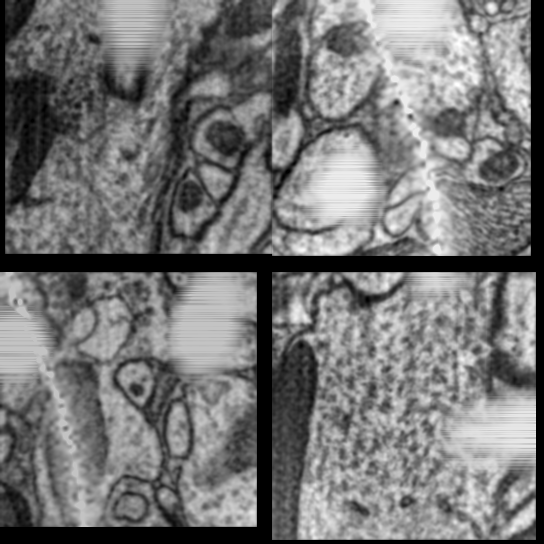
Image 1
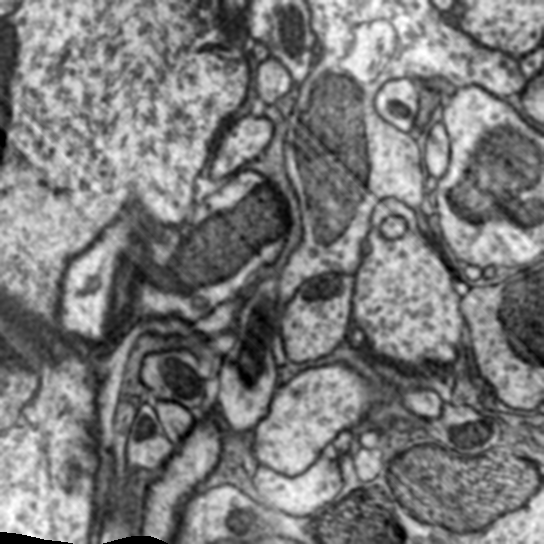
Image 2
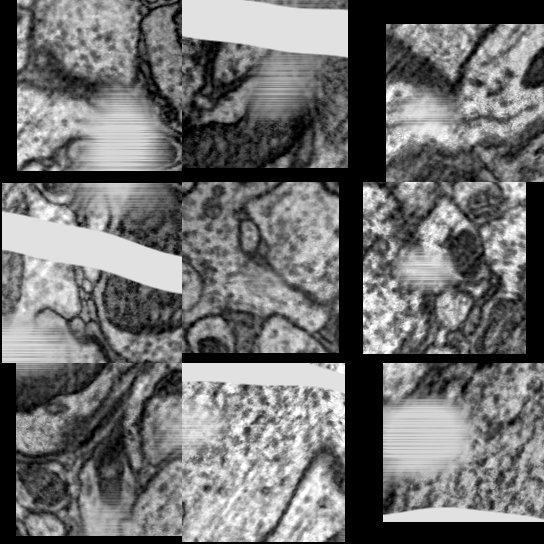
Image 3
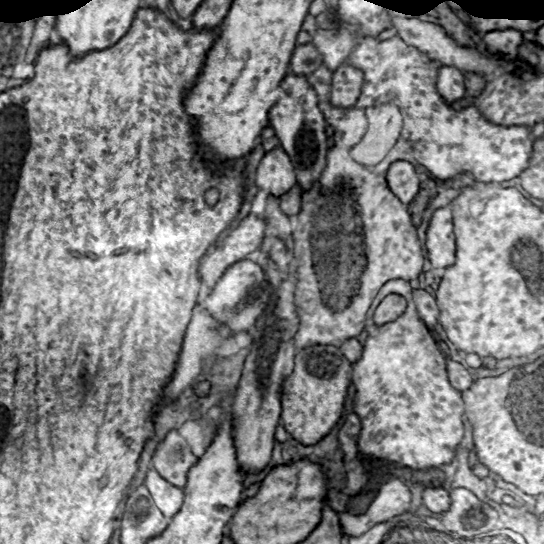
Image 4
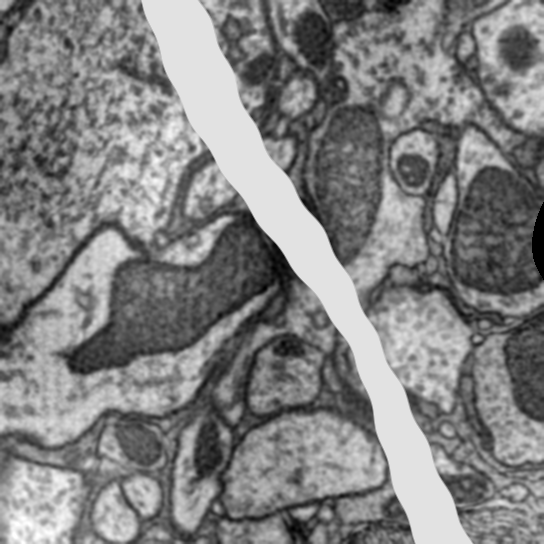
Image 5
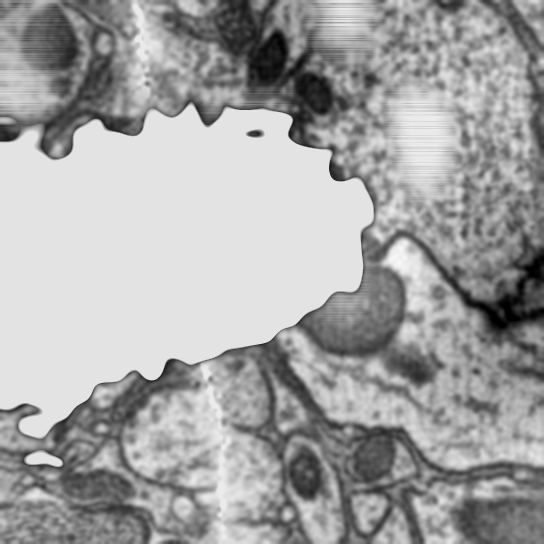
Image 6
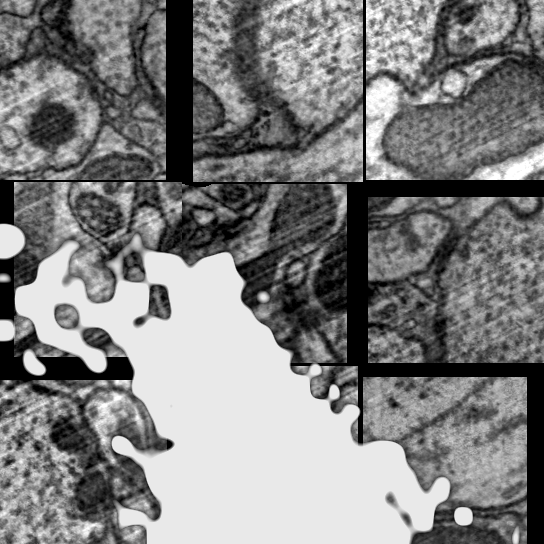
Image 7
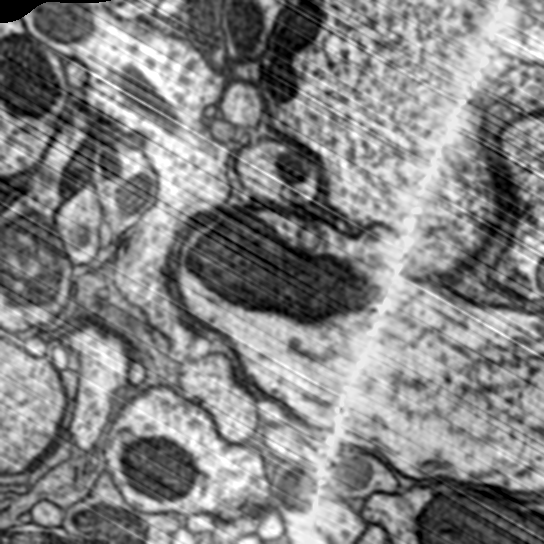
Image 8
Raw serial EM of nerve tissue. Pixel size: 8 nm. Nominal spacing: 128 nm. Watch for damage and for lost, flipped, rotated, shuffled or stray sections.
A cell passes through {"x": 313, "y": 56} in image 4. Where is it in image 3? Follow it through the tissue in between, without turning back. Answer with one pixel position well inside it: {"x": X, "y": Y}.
{"x": 479, "y": 196}

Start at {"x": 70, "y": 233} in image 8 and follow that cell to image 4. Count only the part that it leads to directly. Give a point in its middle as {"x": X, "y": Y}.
{"x": 440, "y": 244}

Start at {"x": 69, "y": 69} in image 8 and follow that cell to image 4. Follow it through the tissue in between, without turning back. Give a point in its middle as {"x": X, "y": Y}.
{"x": 450, "y": 81}

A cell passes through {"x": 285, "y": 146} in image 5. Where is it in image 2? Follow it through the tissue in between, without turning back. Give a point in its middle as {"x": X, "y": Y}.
{"x": 243, "y": 143}

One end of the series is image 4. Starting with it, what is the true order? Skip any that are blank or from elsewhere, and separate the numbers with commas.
4, 1, 2, 3, 5, 6, 7, 8

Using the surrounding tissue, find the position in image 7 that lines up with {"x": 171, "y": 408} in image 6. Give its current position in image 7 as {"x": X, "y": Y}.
{"x": 46, "y": 90}

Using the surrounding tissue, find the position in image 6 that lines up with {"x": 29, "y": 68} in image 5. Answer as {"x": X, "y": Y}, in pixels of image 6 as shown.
{"x": 508, "y": 89}

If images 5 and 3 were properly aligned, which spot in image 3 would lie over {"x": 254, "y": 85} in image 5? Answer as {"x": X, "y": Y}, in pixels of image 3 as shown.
{"x": 413, "y": 290}

